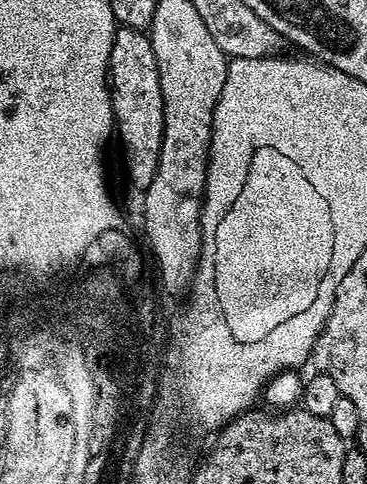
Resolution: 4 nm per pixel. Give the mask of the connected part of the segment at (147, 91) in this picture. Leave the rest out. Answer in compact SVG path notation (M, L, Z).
M128 27L116 30L109 64L109 86L111 111L115 115L113 127L117 132L117 143L119 139L123 146L123 163L127 166L127 175L133 186L145 189L157 173L163 140L163 98L153 45L144 32Z

